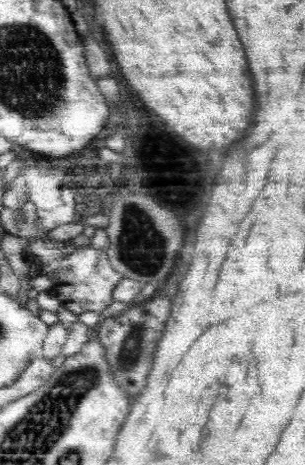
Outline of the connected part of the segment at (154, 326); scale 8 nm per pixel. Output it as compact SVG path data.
M160 295L138 305L131 305L123 315L108 317L94 330L94 335L98 337L104 351L108 374L112 375L112 381L116 383L116 387L120 387L120 391L130 402L134 402L145 390L157 342L162 338L165 322L170 313L171 301L166 296Z

